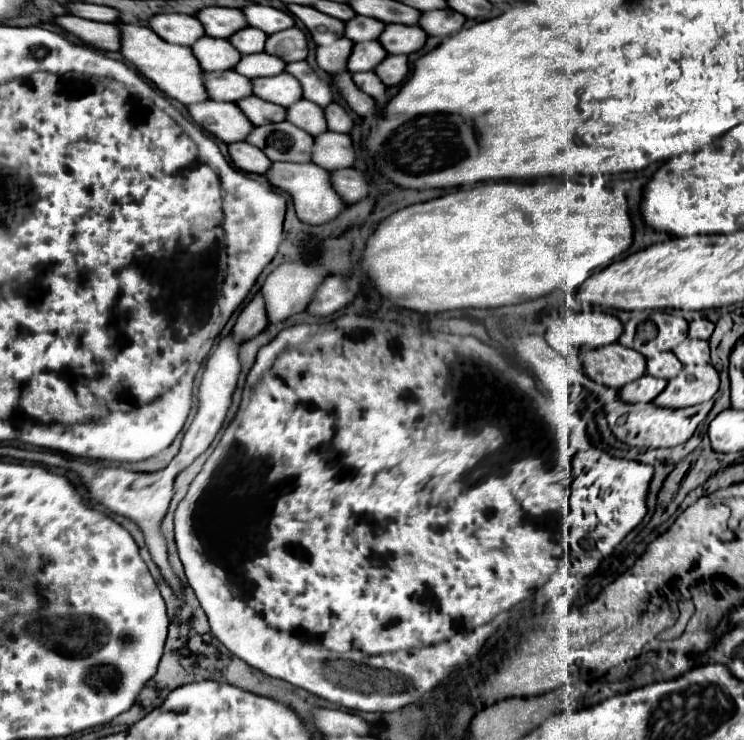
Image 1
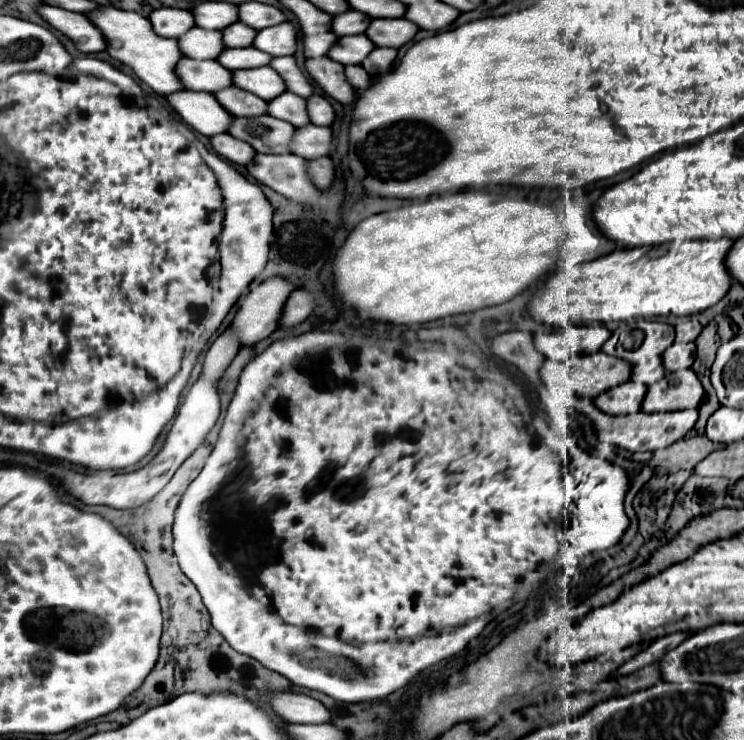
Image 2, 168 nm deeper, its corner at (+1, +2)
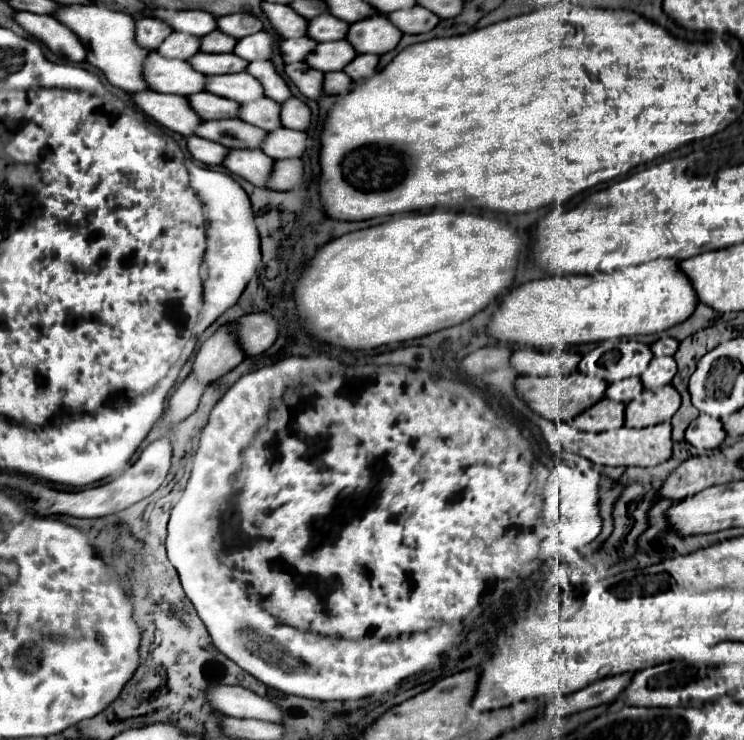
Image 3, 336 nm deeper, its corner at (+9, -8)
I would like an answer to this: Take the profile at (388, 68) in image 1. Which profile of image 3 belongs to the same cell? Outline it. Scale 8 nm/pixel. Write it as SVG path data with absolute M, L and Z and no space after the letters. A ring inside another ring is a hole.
M356 55L356 59L344 67L344 73L348 73L352 81L368 79L376 73L378 61L380 61L380 57L376 57L376 55Z

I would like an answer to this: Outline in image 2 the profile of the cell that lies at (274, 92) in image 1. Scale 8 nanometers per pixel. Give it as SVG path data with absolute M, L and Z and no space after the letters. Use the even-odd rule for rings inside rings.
M268 65L232 71L232 83L244 91L252 91L254 95L260 95L264 101L272 101L274 97L286 91L284 81L280 81L280 75Z

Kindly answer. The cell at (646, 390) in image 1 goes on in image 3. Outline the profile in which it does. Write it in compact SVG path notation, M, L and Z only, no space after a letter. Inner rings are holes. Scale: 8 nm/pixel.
M602 399L600 403L592 405L588 411L584 411L576 419L572 419L570 425L580 431L592 431L592 433L618 429L624 425L624 409L626 409L624 403L616 403L612 399Z

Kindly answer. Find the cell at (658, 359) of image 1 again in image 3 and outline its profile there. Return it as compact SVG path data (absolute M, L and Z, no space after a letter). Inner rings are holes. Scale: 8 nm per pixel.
M634 375L634 377L626 377L620 383L612 383L606 391L608 399L614 401L622 401L622 403L630 403L632 399L636 399L636 395L640 395L644 391L644 385L640 383L641 375Z

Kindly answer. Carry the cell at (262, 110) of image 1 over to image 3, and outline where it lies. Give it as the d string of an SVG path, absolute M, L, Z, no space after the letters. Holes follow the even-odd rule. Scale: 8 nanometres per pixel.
M200 91L196 95L188 97L188 103L192 105L192 109L204 119L236 119L238 111L240 111L240 103L226 99L226 97L218 97L212 95L210 91Z

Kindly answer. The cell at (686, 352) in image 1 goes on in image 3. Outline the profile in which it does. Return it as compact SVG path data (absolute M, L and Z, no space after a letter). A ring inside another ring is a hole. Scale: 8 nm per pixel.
M654 357L640 379L646 389L656 389L656 387L672 383L676 371L678 367L674 357Z

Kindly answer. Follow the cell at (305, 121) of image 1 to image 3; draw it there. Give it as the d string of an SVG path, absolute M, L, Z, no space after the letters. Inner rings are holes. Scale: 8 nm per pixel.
M268 97L244 103L240 107L240 119L264 131L276 131L280 129L280 105Z

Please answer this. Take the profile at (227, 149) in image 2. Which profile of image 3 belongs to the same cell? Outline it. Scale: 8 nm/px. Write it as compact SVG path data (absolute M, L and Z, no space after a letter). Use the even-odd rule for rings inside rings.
M188 137L188 149L192 157L204 165L222 165L224 157L228 155L226 147L220 147L220 143L202 139L202 137Z

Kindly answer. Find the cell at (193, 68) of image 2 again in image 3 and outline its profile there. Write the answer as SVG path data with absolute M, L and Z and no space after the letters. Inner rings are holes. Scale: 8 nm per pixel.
M152 51L144 63L144 79L158 93L194 95L204 91L204 75L194 71L190 63L166 59L158 51Z

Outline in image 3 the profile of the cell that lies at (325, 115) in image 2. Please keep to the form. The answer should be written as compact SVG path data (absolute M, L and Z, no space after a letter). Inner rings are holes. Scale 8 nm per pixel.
M292 97L292 99L282 103L280 117L282 117L284 127L292 125L292 129L296 129L296 131L306 131L310 127L310 121L312 121L312 111L306 103Z

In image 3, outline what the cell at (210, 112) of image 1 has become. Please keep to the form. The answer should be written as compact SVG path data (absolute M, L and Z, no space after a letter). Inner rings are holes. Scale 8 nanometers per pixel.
M142 91L134 95L134 101L146 115L184 137L196 135L196 127L202 123L202 119L192 111L192 107L188 107L188 101L182 95Z

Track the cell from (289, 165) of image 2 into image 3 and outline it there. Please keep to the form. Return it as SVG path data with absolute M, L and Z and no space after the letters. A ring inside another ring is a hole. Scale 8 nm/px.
M232 149L228 153L228 157L224 159L224 165L232 173L250 181L252 185L262 187L262 189L270 189L268 179L272 175L274 159L268 159L268 155L264 155L262 151L236 151L236 149Z

